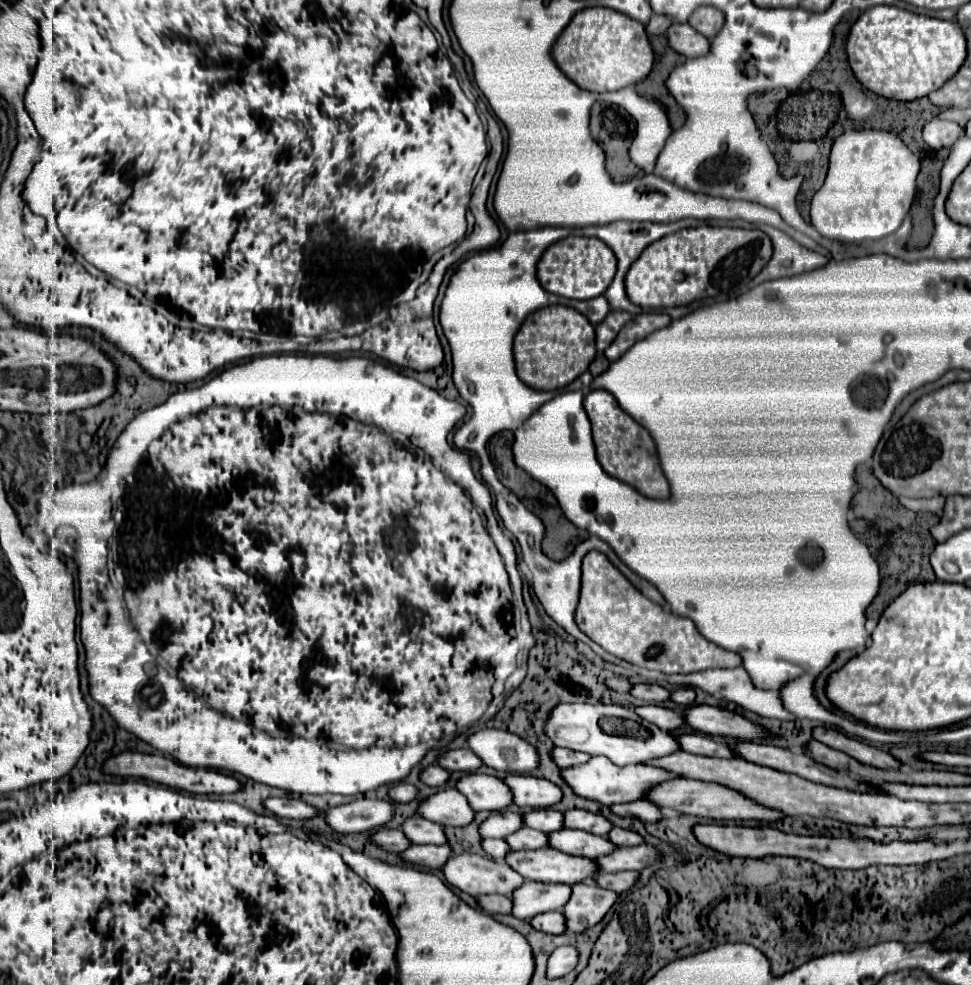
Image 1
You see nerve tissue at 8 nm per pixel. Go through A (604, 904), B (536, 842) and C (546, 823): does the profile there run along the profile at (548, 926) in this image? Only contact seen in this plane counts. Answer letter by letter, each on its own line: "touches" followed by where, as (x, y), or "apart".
A: touches (565, 922)
B: apart
C: apart

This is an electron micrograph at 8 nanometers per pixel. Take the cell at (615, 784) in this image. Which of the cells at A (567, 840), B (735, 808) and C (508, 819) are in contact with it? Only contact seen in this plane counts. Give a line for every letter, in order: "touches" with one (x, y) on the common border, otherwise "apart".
A: apart
B: touches (661, 783)
C: apart

